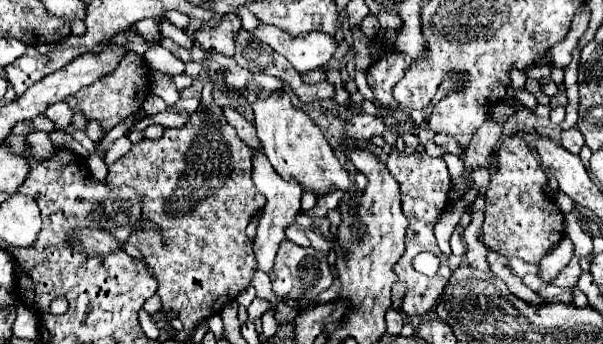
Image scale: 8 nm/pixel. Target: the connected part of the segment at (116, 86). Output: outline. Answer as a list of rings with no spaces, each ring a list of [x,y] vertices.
[[[126,53],[114,71],[102,75],[96,83],[92,83],[88,87],[82,87],[80,93],[74,95],[74,97],[68,97],[66,103],[72,109],[80,107],[80,111],[84,113],[86,119],[98,121],[102,131],[108,133],[118,123],[126,121],[128,115],[138,113],[142,103],[146,101],[148,93],[150,93],[150,87],[148,87],[148,65],[146,65],[144,57],[140,57],[136,53]]]

